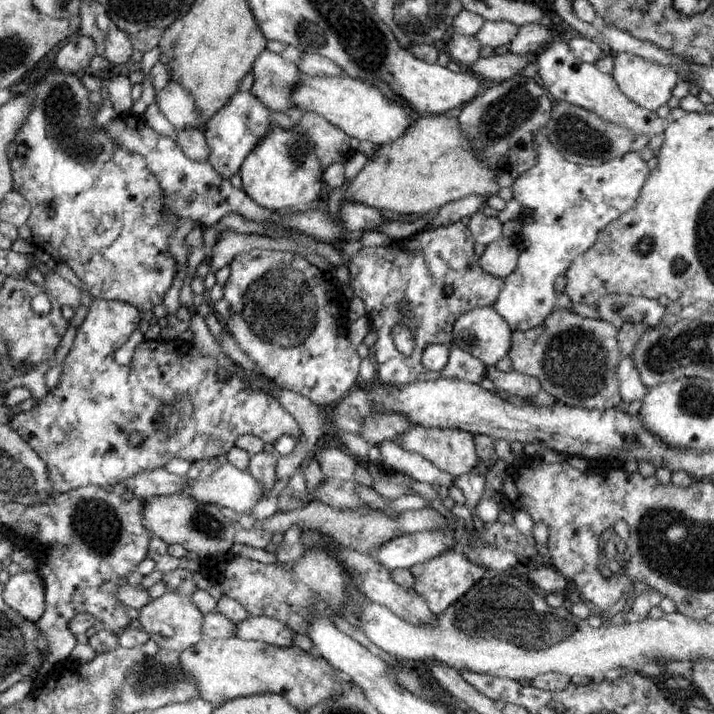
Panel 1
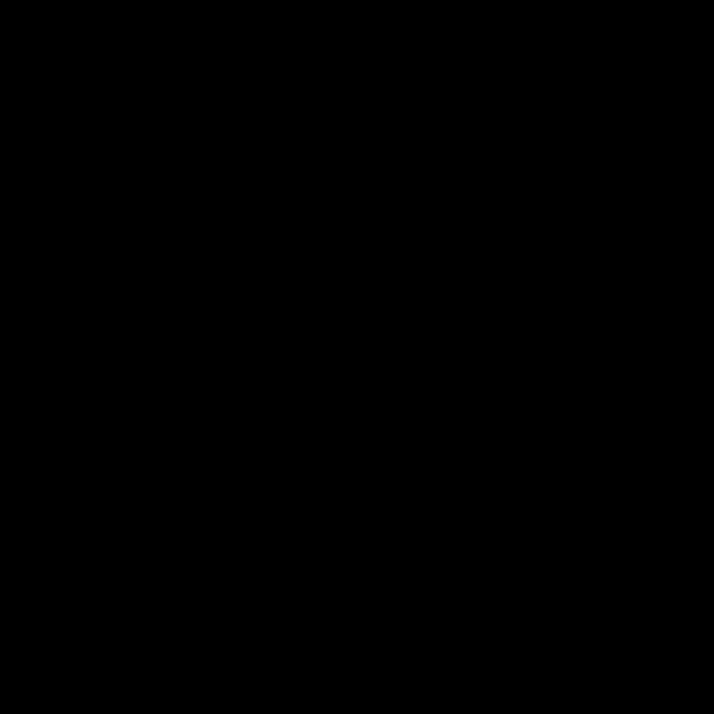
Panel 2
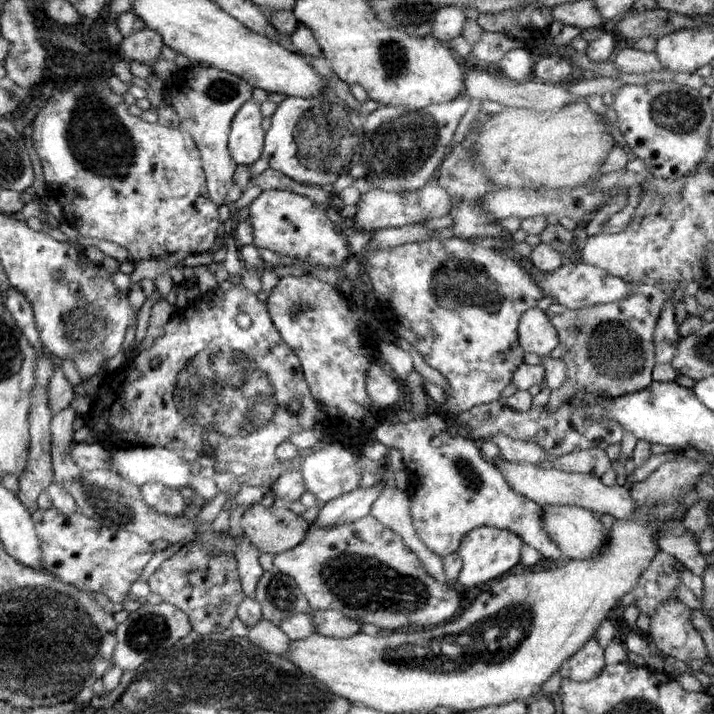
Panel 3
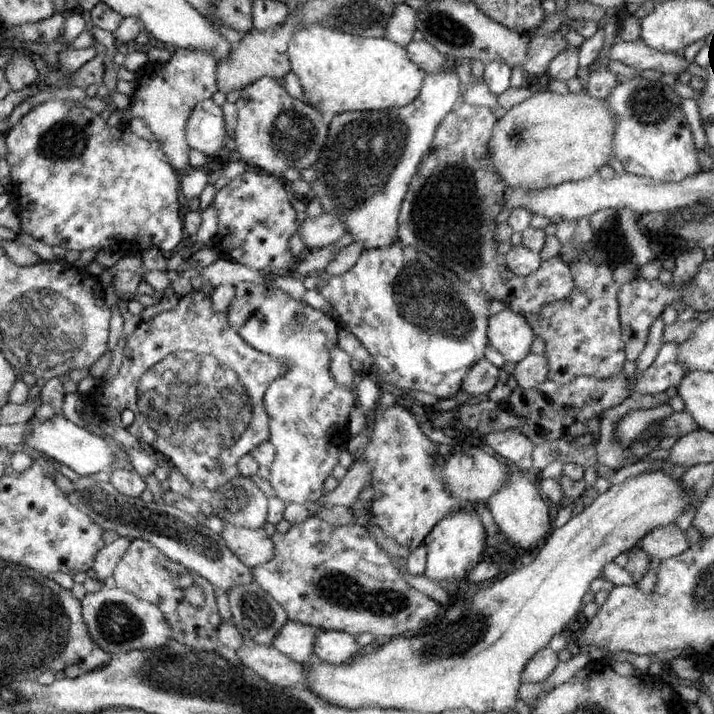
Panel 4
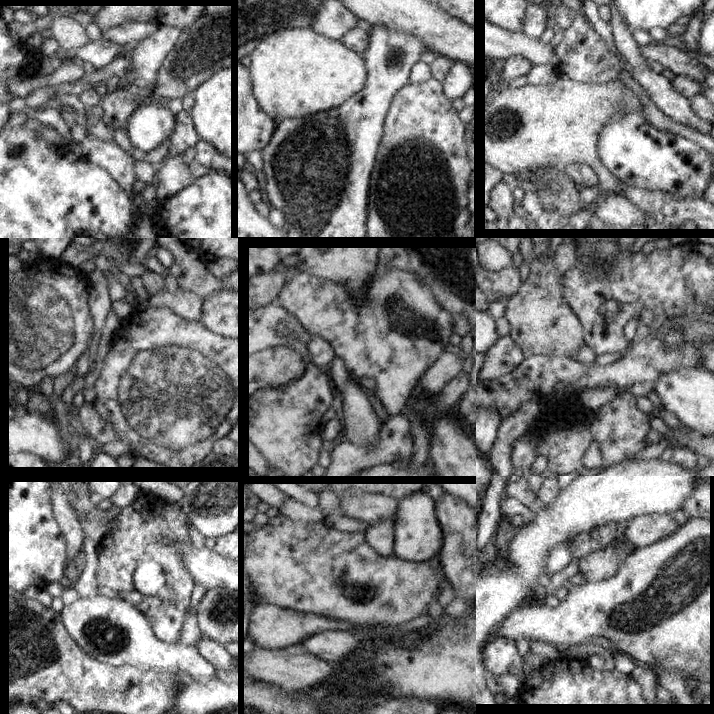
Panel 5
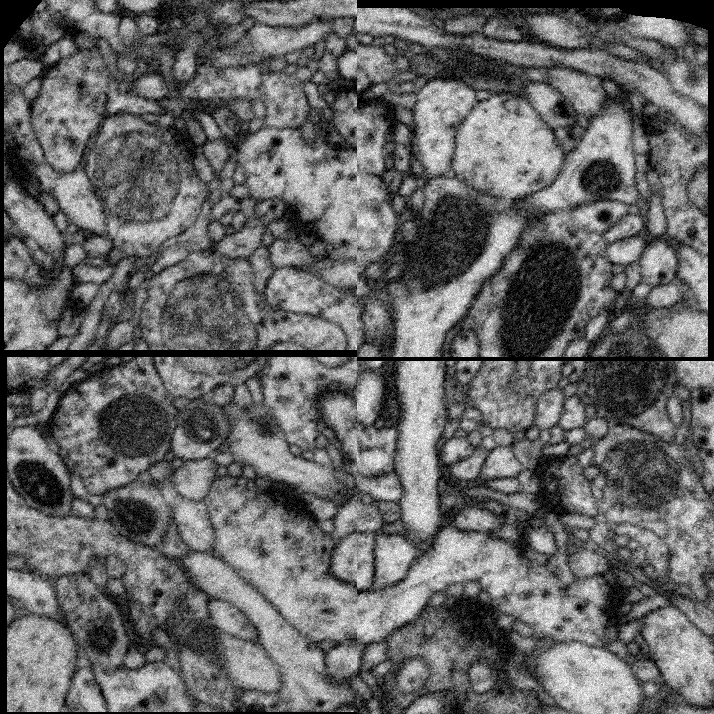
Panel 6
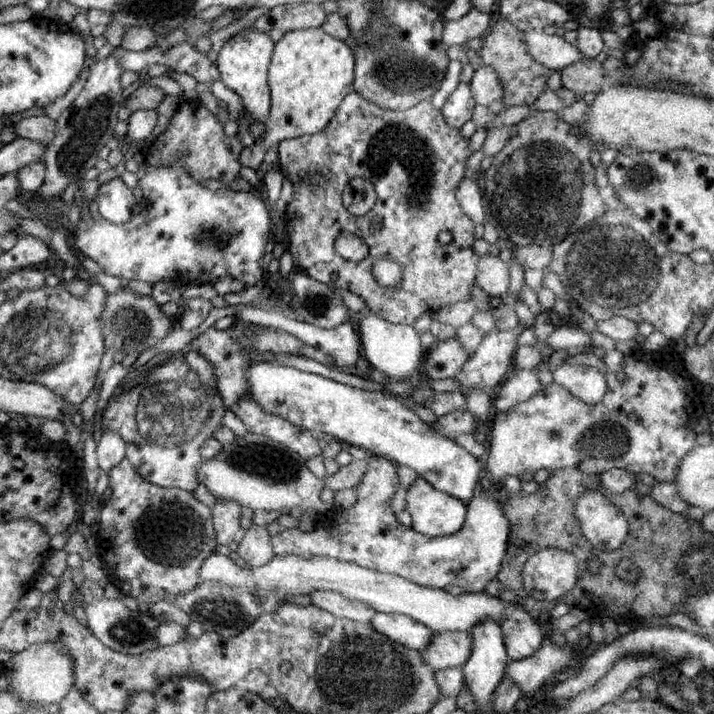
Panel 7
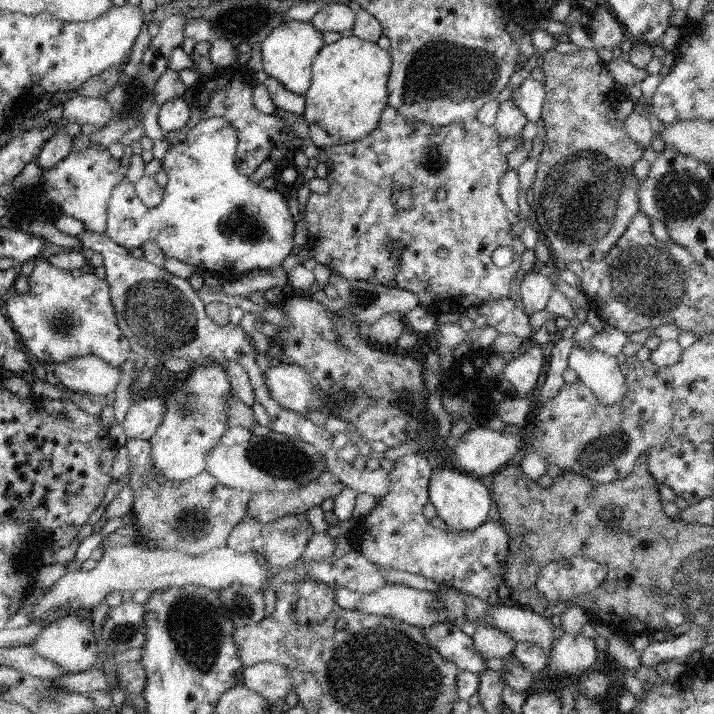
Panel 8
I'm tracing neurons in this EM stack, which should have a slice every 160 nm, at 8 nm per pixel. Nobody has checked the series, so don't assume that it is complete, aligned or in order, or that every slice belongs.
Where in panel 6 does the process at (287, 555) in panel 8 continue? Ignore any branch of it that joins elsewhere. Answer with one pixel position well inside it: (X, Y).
(195, 479)

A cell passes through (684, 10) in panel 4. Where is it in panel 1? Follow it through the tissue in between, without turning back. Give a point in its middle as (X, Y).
(646, 84)

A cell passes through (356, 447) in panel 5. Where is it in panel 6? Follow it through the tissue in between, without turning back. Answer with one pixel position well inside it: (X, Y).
(390, 488)

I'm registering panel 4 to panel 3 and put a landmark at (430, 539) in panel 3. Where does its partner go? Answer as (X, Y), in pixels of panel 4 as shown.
(397, 544)

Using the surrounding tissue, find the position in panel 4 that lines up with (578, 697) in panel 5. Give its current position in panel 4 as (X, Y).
(610, 709)

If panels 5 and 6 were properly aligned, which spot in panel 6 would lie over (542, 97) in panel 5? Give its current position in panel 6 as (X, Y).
(677, 305)

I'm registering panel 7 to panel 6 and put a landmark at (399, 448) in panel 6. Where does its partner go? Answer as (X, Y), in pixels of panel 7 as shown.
(399, 393)

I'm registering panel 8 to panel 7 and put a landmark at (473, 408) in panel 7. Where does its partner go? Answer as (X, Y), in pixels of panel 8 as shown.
(502, 405)

